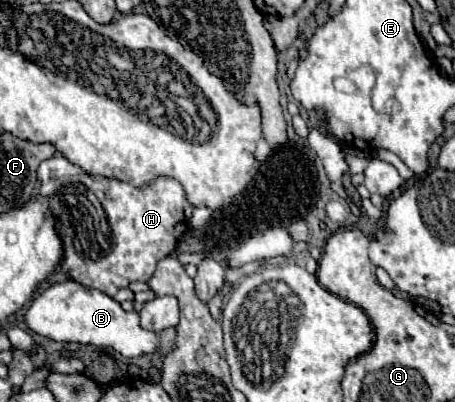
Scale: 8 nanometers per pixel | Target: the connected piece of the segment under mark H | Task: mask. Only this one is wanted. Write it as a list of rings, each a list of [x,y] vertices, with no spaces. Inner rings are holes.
[[[53,156],[41,162],[37,168],[39,194],[47,200],[57,200],[57,192],[69,184],[83,184],[101,202],[109,230],[105,232],[67,232],[67,226],[59,222],[59,236],[63,242],[63,258],[57,272],[63,272],[71,280],[97,288],[107,296],[115,296],[131,282],[147,282],[153,276],[157,262],[167,256],[179,236],[185,232],[185,208],[189,206],[183,186],[175,178],[159,176],[149,184],[137,188],[129,182],[121,182],[105,176],[89,176],[79,166],[73,166],[63,156]]]

